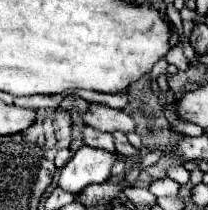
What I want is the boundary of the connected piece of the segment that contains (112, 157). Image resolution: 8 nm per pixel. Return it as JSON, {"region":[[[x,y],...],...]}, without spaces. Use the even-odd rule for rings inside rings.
{"region":[[[82,146],[62,168],[58,186],[68,192],[82,192],[90,184],[102,184],[110,178],[110,168],[118,158],[118,152]]]}

